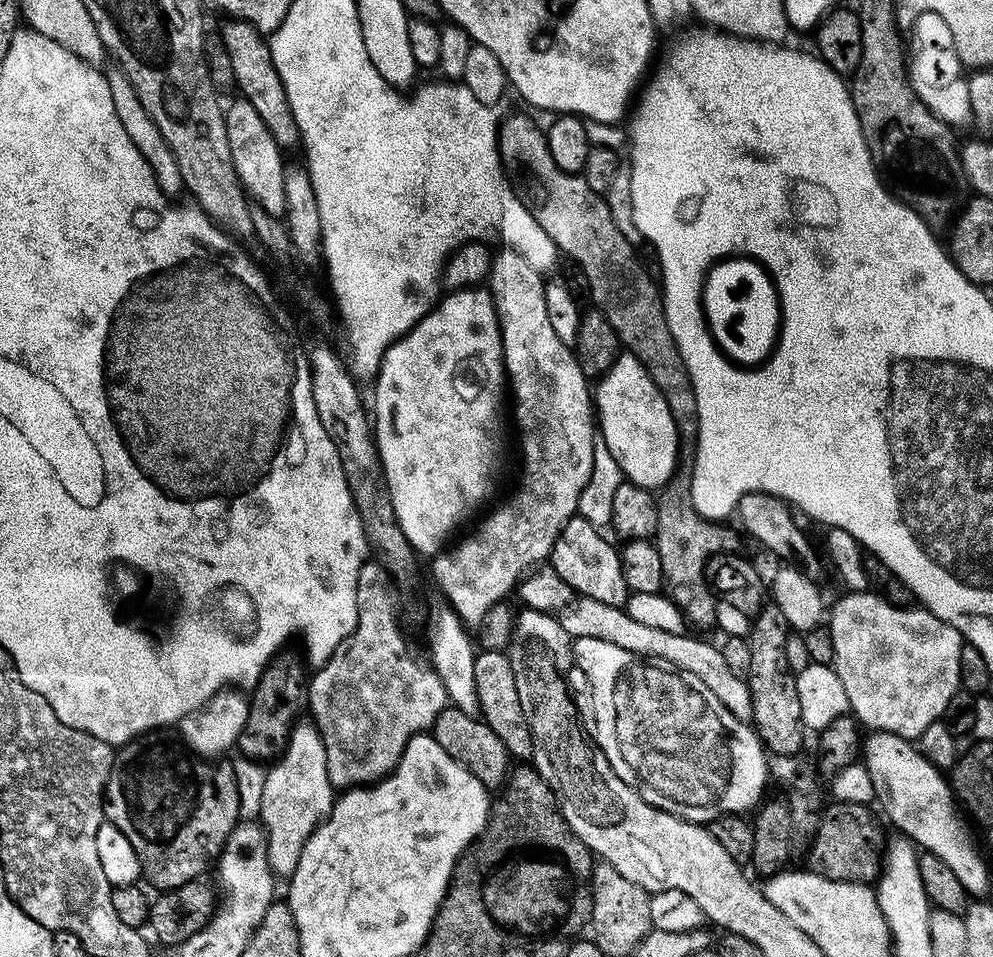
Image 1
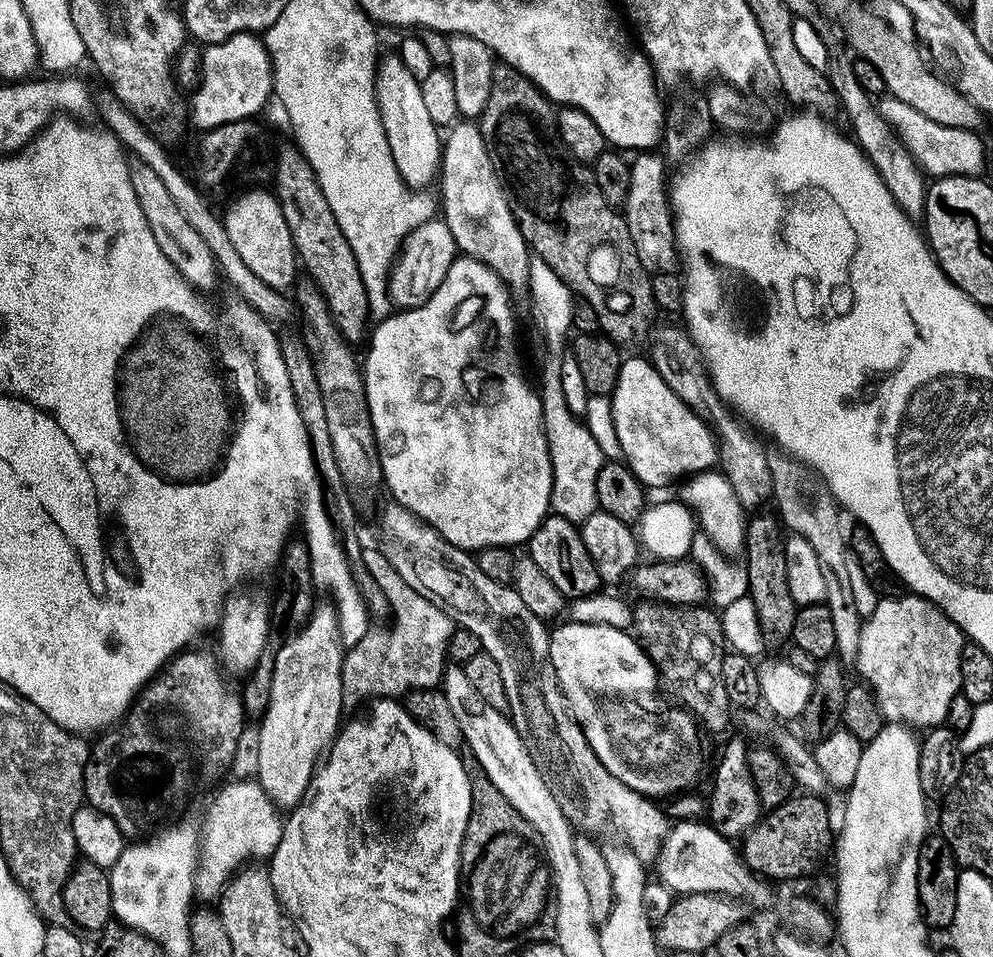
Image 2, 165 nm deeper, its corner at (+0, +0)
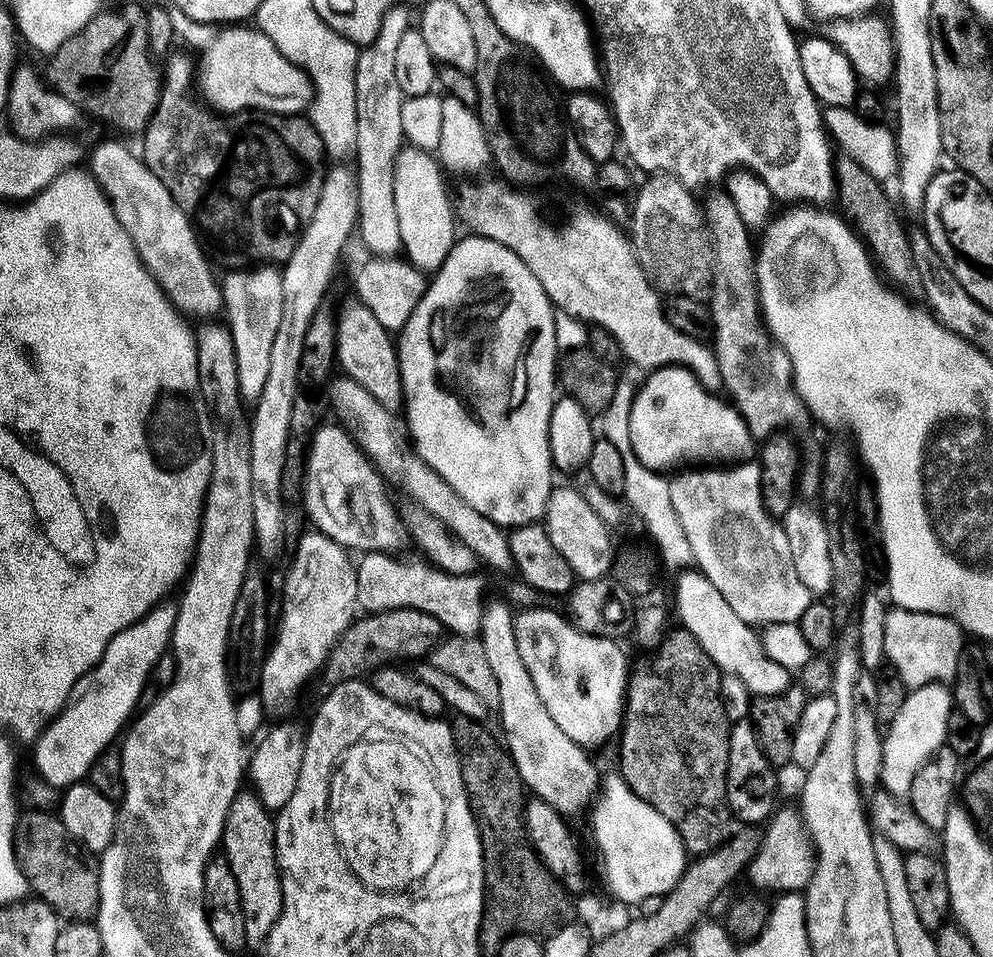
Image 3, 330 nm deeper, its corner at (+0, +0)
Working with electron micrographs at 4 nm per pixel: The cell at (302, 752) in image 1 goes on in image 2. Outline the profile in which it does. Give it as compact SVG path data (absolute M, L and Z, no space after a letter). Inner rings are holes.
M317 603L308 623L287 639L281 648L275 649L270 702L258 724L261 734L258 783L281 809L291 810L309 795L312 777L342 727L340 715L344 712L344 700L346 701L342 662L346 649L340 641L340 616L336 612L335 603Z

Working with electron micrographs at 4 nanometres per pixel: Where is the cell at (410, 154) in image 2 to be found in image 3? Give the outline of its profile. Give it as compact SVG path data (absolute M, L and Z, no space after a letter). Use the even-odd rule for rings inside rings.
M404 146L401 147L400 153L396 156L396 165L394 166L394 210L398 210L398 230L400 231L402 252L408 263L413 264L415 268L419 268L420 271L425 274L435 273L436 269L442 266L442 262L446 258L446 254L450 254L453 244L455 244L458 239L458 231L456 232L456 228L458 229L458 221L454 215L454 204L450 199L450 192L448 196L448 188L444 185L443 175L445 176L445 173L442 171L437 157L431 152L423 152L420 148Z

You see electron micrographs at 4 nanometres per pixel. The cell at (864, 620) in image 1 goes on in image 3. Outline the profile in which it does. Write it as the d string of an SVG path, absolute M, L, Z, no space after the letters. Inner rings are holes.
M889 607L886 614L886 646L884 654L891 671L900 677L905 689L927 684L943 684L956 675L958 658L966 643L966 633L959 622L942 614L915 612Z

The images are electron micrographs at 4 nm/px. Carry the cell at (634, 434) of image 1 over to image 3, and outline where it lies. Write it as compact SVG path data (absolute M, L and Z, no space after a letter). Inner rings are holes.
M658 368L649 371L645 375L644 383L639 385L636 389L636 397L632 403L630 410L630 446L634 446L634 454L638 454L638 458L648 468L655 468L657 470L668 470L664 468L675 469L676 463L679 460L689 460L689 465L692 466L731 466L734 464L746 464L755 461L758 456L758 441L750 434L750 430L746 426L746 422L740 417L740 412L727 399L719 400L721 397L714 392L708 392L698 382L698 378L694 378L694 374L685 368Z

